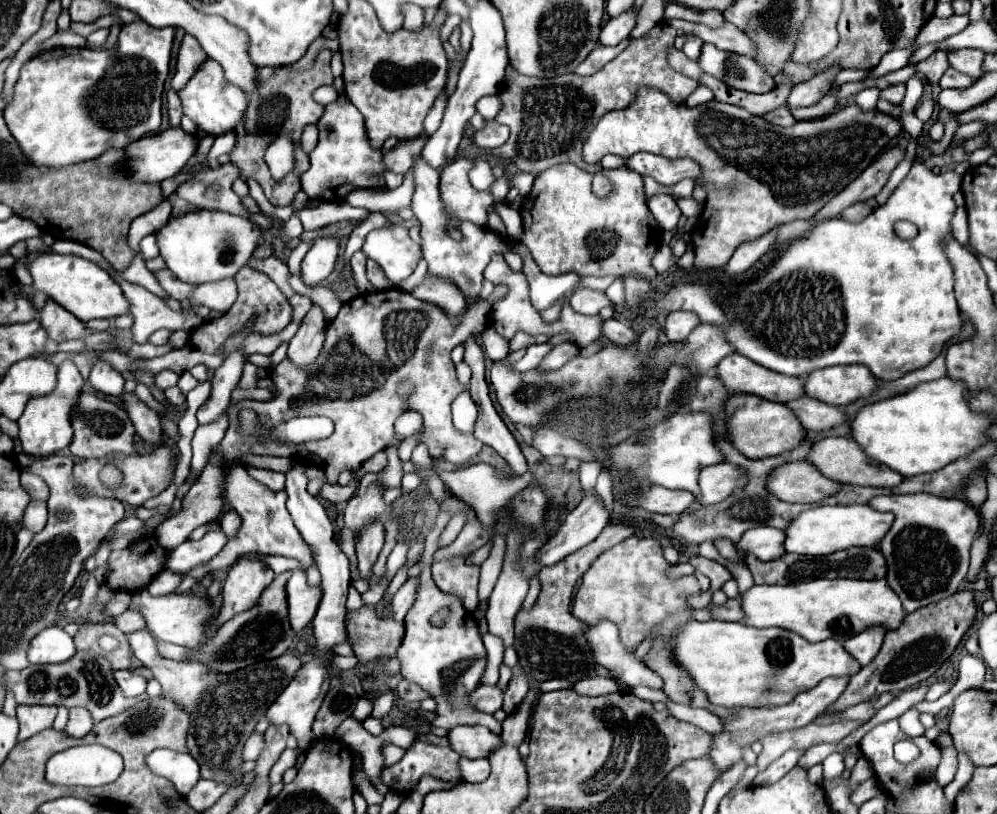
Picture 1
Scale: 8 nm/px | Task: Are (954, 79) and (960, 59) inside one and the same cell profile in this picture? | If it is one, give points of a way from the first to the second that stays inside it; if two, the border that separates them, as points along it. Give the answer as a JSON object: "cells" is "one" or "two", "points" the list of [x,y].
{"cells":"two","points":[[950,67],[955,68],[955,70],[958,70],[959,72],[964,72],[966,75],[974,76],[974,79],[976,79]]}

